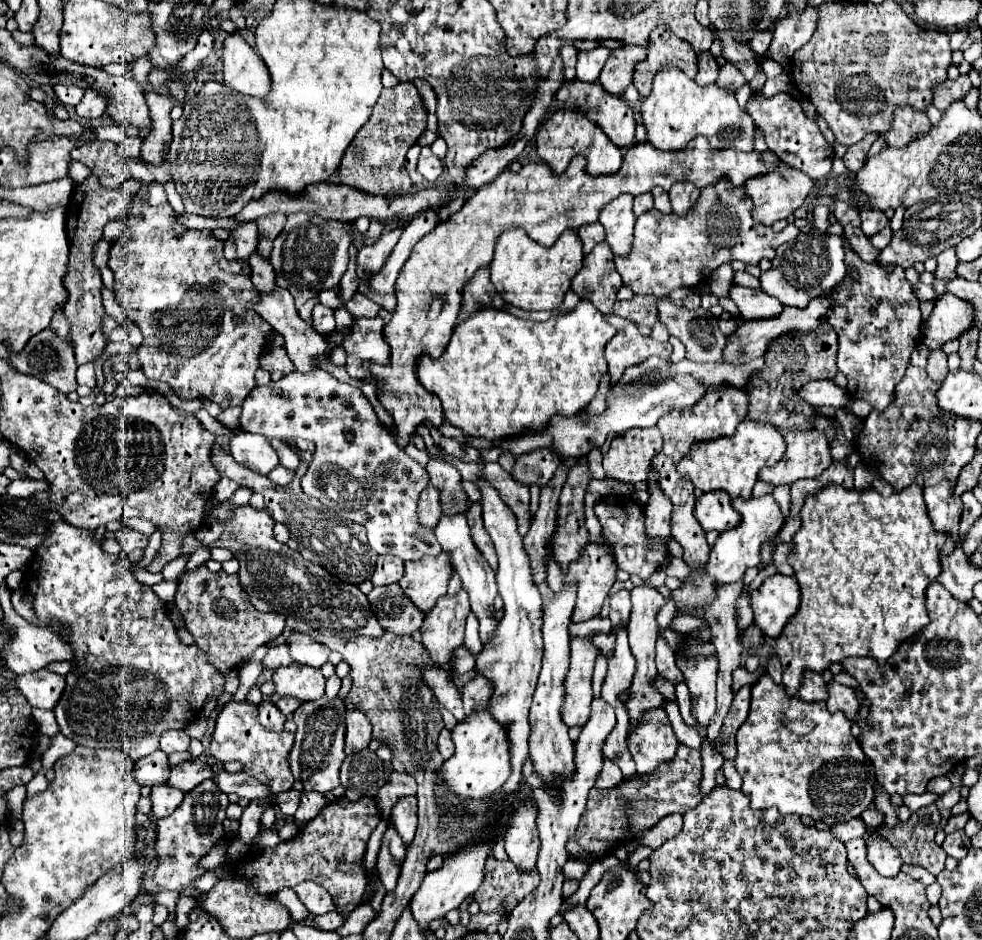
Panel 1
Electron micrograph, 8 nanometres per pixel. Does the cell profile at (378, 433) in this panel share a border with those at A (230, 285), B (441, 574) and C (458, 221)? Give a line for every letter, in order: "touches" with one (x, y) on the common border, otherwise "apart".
A: touches (246, 396)
B: touches (423, 557)
C: touches (396, 442)

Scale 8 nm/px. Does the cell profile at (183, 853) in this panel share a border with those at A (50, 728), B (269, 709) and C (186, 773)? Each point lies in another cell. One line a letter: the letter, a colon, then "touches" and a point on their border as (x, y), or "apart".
A: apart
B: apart
C: touches (199, 784)

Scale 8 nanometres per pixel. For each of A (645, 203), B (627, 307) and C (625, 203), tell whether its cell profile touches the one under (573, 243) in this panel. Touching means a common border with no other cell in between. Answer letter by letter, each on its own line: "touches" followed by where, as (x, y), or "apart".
A: apart
B: apart
C: apart

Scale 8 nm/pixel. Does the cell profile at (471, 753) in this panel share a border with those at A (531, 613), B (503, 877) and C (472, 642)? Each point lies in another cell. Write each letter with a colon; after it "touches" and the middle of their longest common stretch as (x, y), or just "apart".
A: touches (509, 739)
B: apart
C: apart

